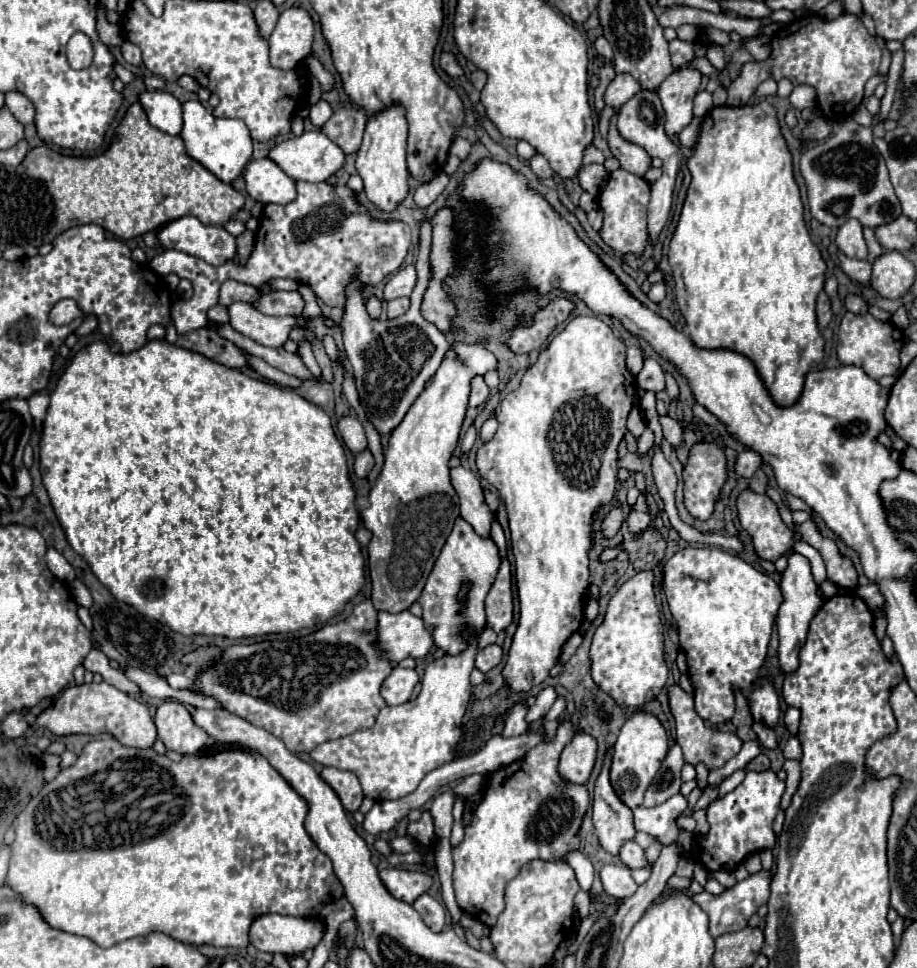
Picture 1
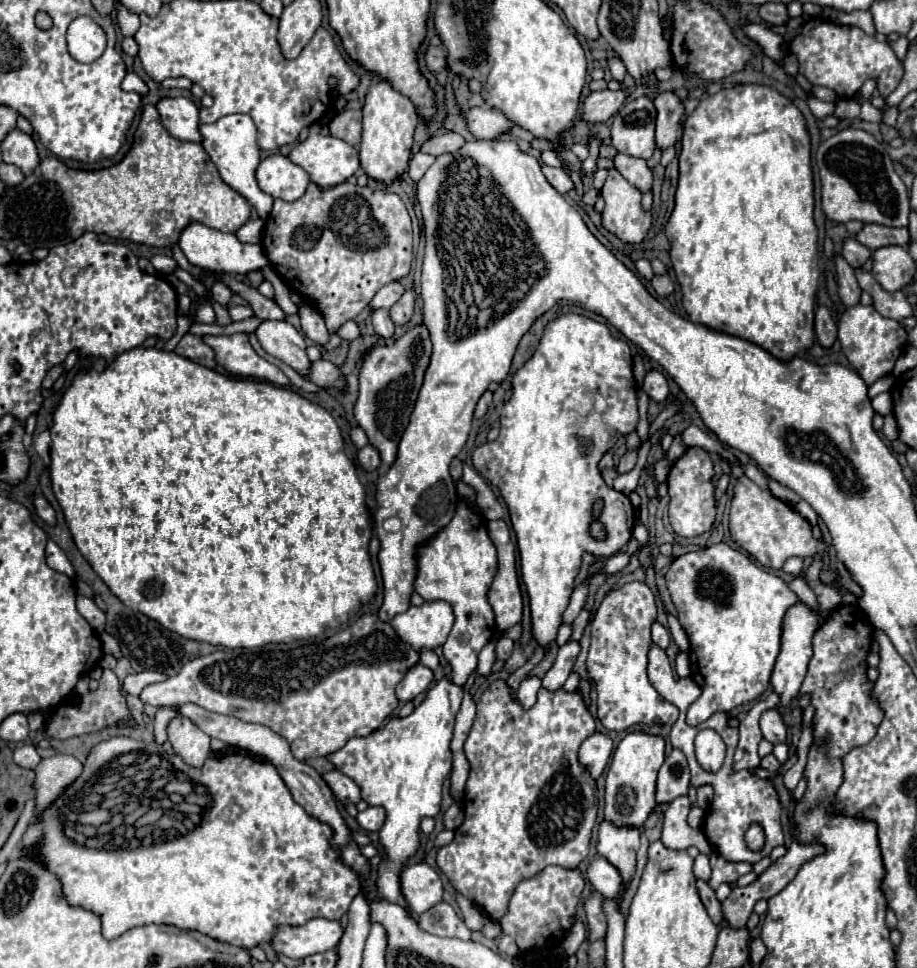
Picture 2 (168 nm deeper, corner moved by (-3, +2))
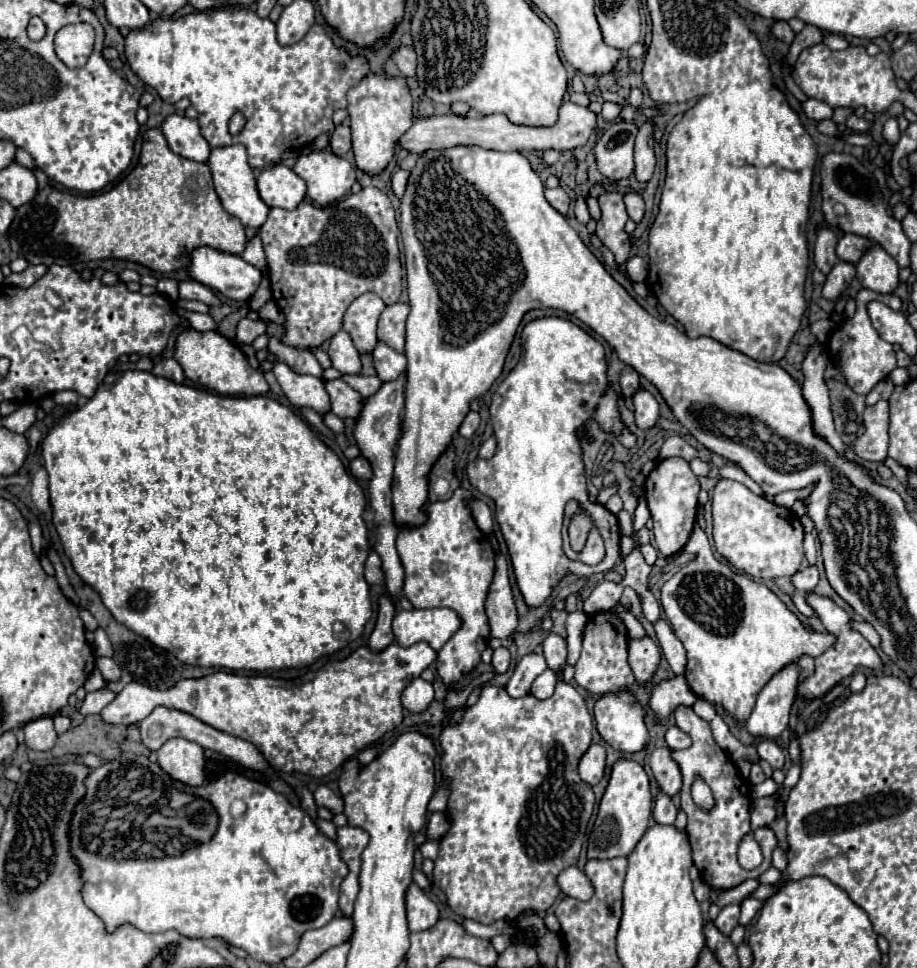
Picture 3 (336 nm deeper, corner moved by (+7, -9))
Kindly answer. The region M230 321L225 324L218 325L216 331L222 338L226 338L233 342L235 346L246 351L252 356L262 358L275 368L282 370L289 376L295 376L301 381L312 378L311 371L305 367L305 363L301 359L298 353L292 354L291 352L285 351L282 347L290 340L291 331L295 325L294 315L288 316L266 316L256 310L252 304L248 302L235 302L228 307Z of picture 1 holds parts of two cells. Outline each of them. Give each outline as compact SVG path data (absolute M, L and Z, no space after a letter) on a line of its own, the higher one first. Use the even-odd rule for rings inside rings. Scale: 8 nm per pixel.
M235 302L228 307L231 327L257 344L282 348L290 340L295 325L294 315L266 316L248 302Z
M228 323L218 325L216 331L222 338L230 340L230 342L233 342L233 344L242 349L242 351L246 351L252 356L262 358L265 362L282 370L285 374L289 374L289 376L295 376L295 378L301 379L301 381L312 378L311 371L305 367L305 363L298 353L292 354L283 348L270 348L257 344L257 342L248 338L248 336L244 336L237 332L237 330L234 330L231 324Z

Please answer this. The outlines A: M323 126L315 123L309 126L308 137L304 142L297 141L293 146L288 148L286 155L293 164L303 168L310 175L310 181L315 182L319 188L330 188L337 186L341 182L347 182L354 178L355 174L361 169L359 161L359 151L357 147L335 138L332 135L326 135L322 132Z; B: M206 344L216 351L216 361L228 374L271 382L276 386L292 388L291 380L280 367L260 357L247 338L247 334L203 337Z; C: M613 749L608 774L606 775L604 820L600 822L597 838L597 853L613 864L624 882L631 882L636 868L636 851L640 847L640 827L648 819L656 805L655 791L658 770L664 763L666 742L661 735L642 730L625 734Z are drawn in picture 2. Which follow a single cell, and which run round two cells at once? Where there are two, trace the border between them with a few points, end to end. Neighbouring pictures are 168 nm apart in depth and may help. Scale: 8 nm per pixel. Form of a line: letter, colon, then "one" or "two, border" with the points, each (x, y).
A: one
B: one
C: two, border (604, 819), (609, 819), (619, 825), (626, 824), (637, 827)

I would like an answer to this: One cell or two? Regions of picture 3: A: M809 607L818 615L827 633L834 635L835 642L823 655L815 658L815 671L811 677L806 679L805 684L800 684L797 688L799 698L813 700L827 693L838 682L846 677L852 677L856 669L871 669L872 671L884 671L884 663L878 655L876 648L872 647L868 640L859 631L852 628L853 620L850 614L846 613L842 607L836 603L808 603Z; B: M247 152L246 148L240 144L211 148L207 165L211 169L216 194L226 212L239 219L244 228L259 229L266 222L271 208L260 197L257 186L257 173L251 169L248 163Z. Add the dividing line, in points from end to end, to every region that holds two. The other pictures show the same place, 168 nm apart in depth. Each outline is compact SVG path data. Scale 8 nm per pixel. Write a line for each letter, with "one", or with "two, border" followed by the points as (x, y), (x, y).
A: one
B: one

